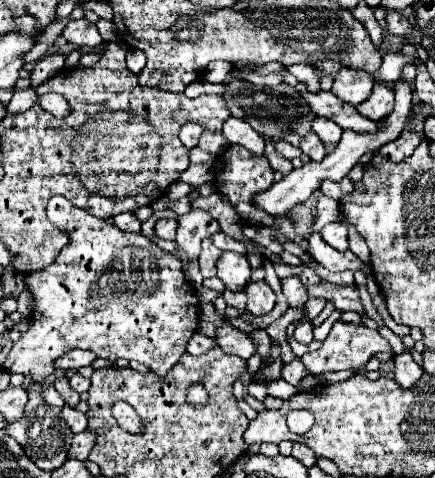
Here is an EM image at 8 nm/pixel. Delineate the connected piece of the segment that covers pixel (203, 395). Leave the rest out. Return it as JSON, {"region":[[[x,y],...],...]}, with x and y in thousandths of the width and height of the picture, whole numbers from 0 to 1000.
{"region":[[[444,803],[430,812],[430,845],[444,854],[462,854],[476,845],[476,816],[467,803]]]}

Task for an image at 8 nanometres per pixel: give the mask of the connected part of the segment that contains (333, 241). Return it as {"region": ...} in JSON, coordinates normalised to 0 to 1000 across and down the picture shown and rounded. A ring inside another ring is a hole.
{"region":[[[756,464],[738,481],[738,494],[756,515],[775,523],[798,523],[798,477],[784,464]]]}

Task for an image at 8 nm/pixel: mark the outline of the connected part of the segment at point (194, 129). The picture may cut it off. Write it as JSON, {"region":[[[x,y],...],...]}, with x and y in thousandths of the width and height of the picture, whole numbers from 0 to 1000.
{"region":[[[430,255],[430,259],[421,259],[421,268],[411,276],[411,289],[416,289],[421,305],[439,314],[439,310],[453,305],[453,293],[457,293],[462,276],[467,276],[467,268],[453,255]]]}

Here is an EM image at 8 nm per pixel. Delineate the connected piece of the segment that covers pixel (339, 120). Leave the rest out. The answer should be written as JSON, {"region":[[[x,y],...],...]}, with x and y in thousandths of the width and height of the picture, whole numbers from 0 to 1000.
{"region":[[[697,192],[701,213],[710,218],[715,234],[729,243],[743,243],[752,251],[766,251],[770,259],[779,259],[789,272],[821,272],[821,276],[862,276],[876,268],[871,255],[857,255],[839,243],[825,243],[825,234],[816,226],[807,226],[807,218],[779,209],[770,197],[761,192]]]}

